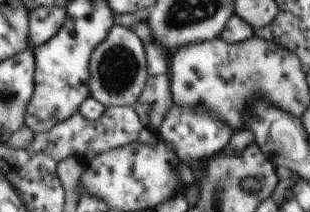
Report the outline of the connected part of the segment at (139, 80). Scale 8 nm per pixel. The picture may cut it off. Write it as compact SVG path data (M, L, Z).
M115 24L107 37L93 50L90 59L90 95L100 101L104 108L133 106L146 84L146 51L139 36L131 27Z

